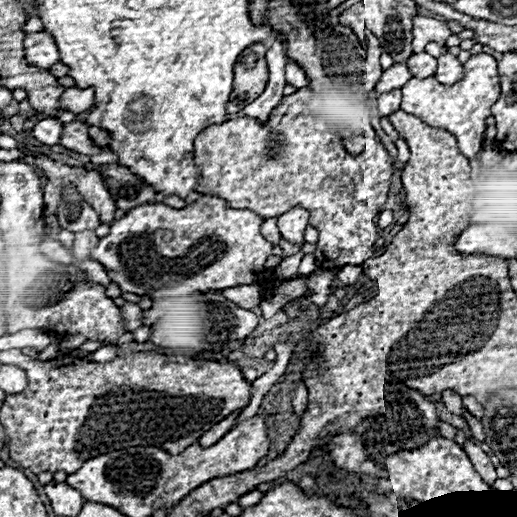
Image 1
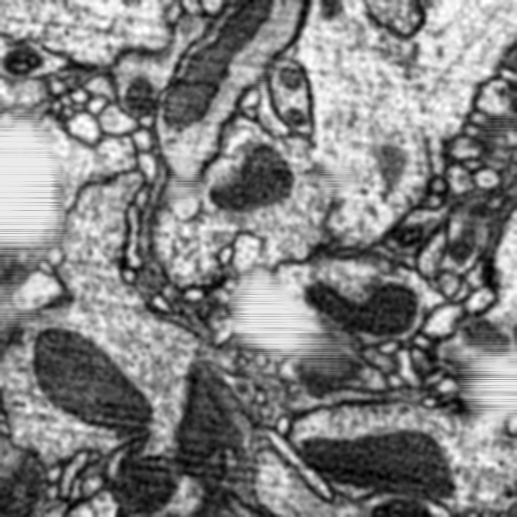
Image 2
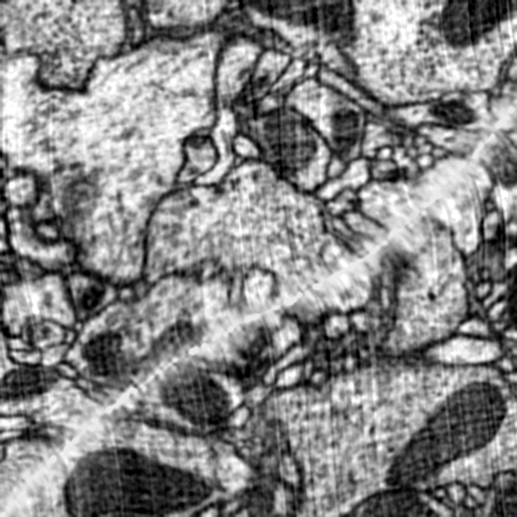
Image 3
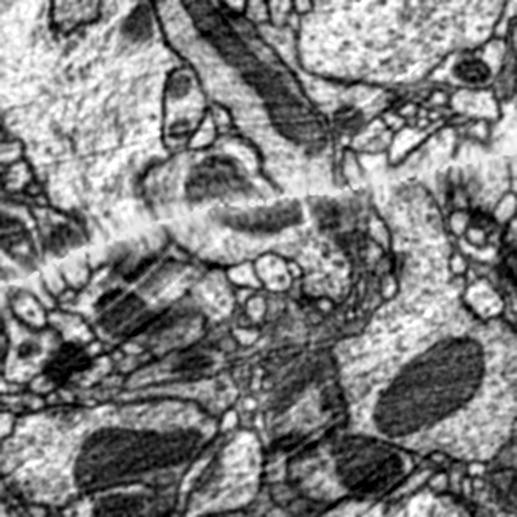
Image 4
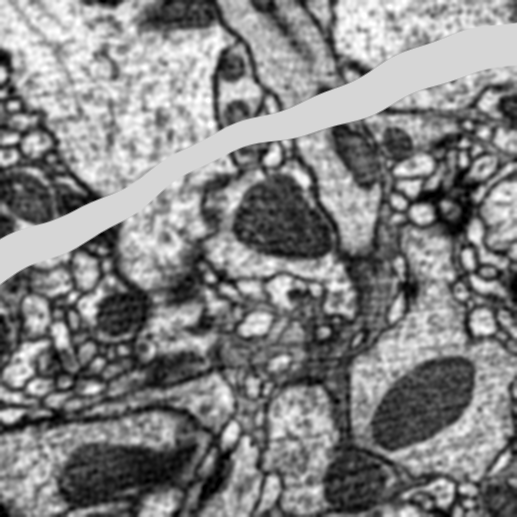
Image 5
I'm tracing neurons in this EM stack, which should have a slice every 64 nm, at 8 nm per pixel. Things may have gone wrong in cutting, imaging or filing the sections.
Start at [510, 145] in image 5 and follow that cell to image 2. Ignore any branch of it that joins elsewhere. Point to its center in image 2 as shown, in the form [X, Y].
[28, 94]

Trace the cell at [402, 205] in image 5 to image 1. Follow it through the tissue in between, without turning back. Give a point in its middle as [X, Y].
[394, 78]

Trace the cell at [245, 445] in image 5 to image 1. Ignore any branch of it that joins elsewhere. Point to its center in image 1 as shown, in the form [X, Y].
[136, 480]

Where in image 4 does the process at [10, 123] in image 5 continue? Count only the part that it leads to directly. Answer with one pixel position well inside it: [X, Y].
[6, 153]

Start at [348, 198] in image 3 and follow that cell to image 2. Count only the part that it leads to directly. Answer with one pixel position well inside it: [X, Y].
[145, 163]

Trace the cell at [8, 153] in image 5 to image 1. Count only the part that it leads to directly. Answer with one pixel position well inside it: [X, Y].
[49, 131]

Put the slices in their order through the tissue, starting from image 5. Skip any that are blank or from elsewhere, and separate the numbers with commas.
5, 4, 2, 1, 3

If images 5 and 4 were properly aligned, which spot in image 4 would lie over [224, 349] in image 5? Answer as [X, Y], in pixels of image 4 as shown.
[233, 345]

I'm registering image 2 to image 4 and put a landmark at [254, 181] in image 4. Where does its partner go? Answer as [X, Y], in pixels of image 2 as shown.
[230, 163]

